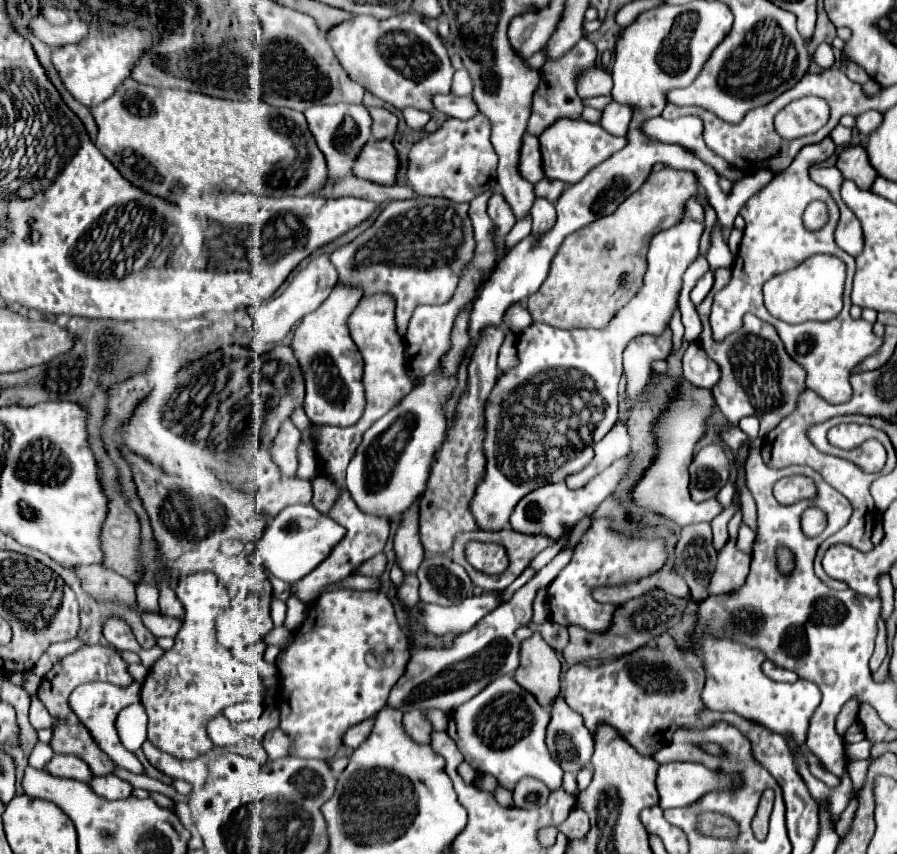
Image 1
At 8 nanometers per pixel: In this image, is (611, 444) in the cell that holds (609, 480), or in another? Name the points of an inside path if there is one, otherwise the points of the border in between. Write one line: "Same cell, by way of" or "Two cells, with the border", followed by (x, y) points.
Two cells, with the border (565, 481), (567, 488), (570, 489), (585, 487), (595, 476), (601, 475), (601, 472), (611, 466), (615, 460), (627, 455)

